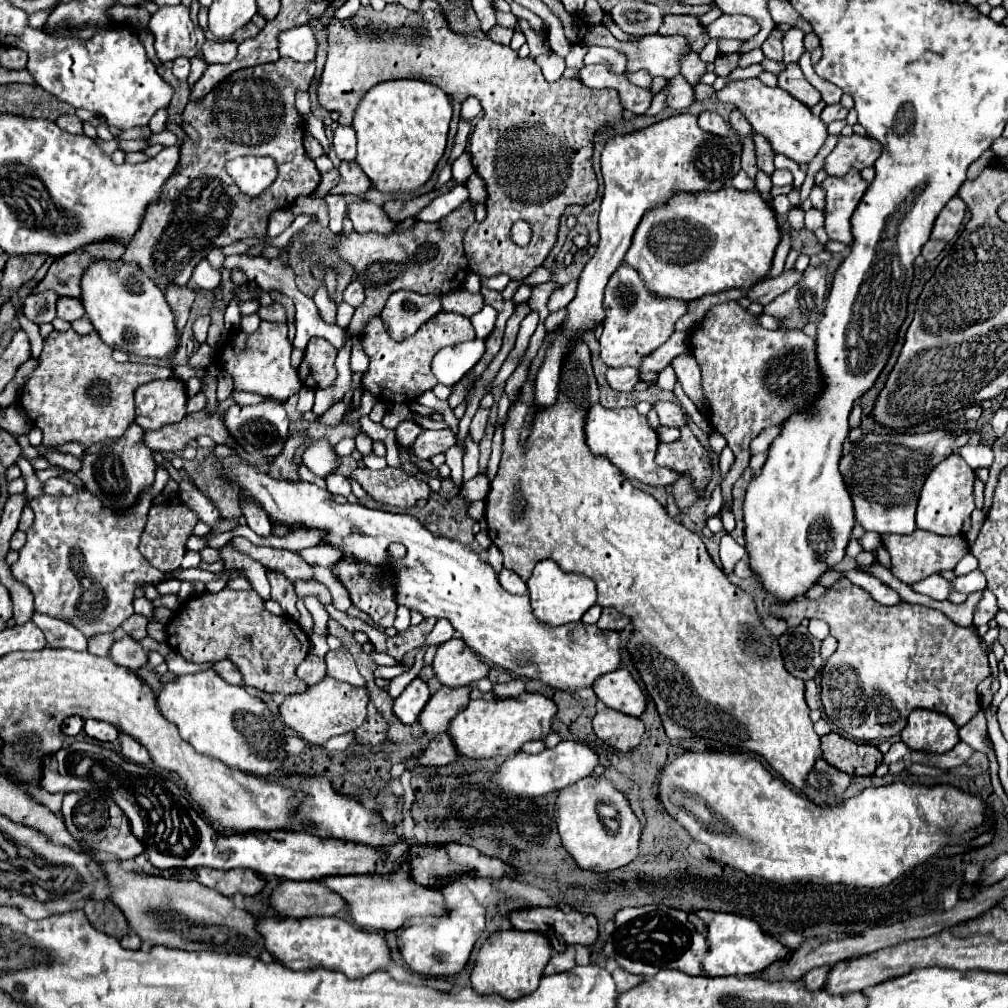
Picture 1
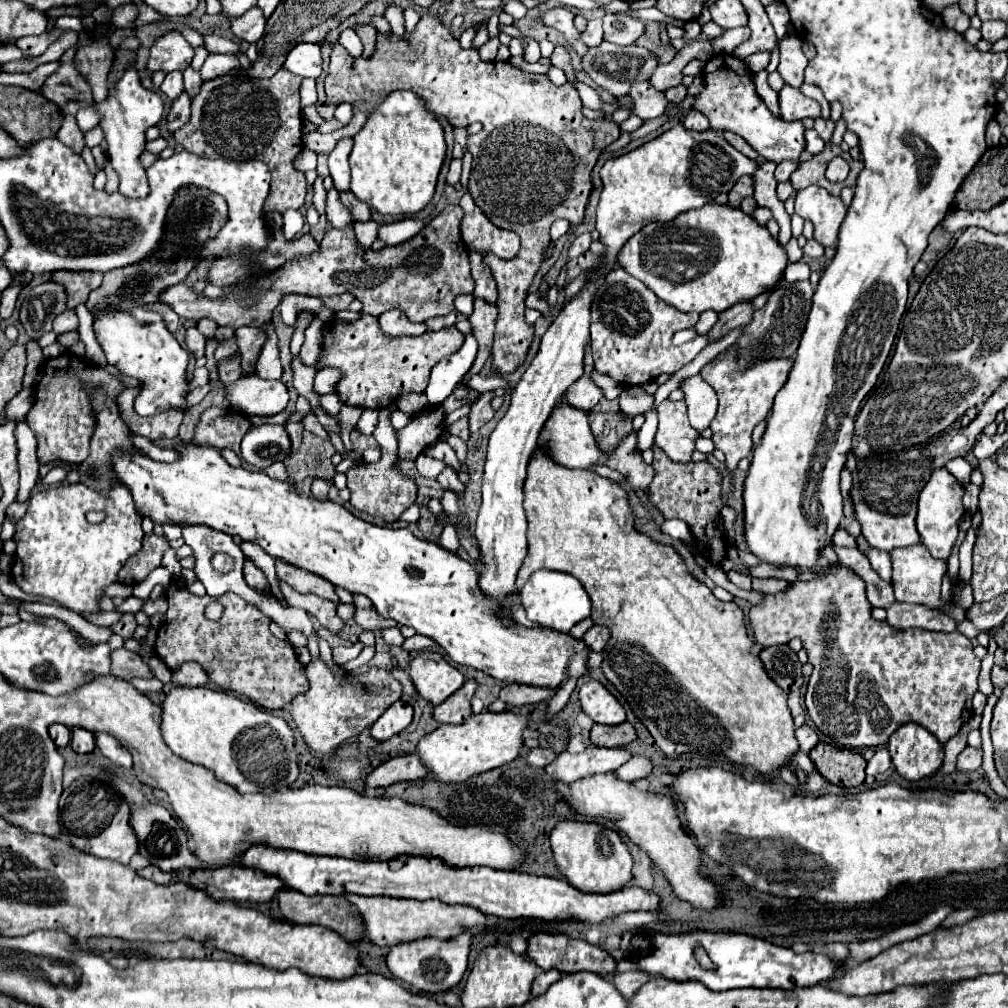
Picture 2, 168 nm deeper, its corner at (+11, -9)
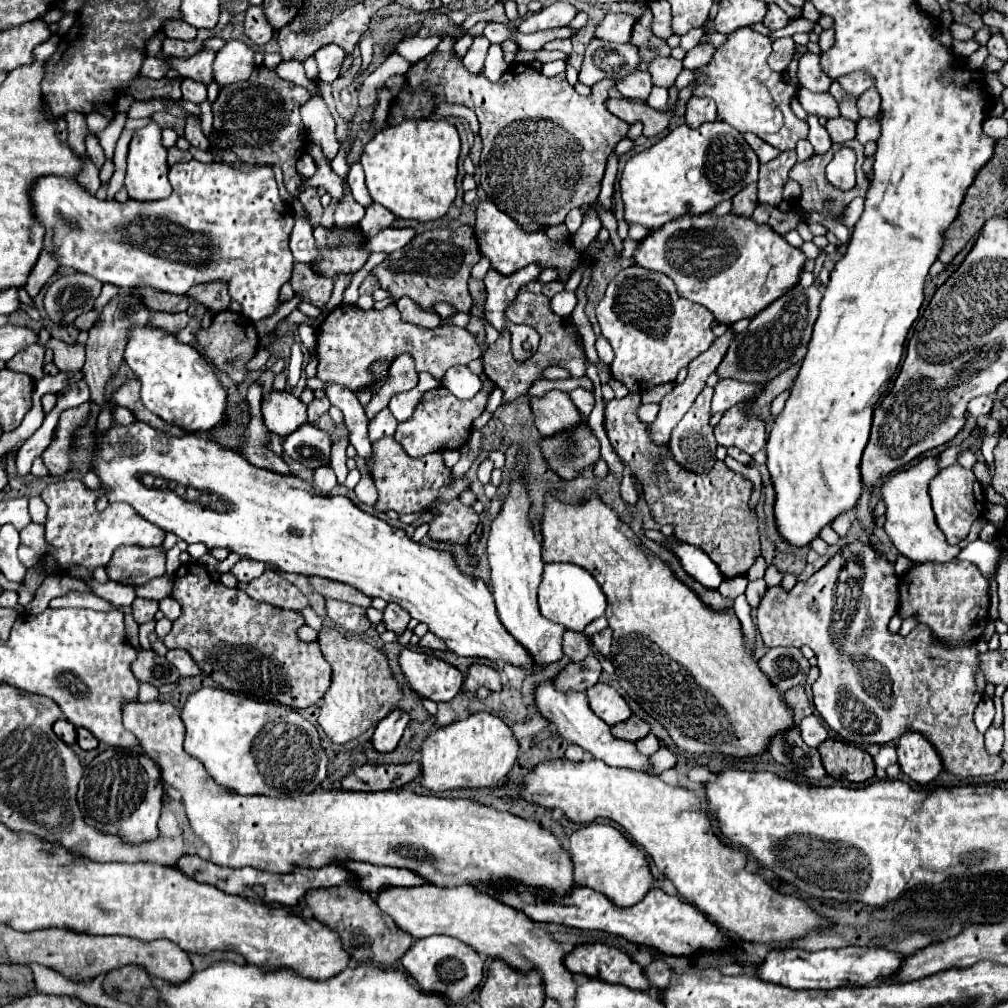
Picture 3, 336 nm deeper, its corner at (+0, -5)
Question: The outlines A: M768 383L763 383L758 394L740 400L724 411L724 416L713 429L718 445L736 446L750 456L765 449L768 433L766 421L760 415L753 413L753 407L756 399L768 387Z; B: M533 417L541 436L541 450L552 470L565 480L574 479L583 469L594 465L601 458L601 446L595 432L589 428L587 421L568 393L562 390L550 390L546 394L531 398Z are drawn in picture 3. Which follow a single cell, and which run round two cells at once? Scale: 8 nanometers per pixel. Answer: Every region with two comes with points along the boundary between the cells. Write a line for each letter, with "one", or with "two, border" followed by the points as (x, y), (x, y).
A: one
B: two, border (584, 420), (578, 425), (564, 431), (559, 431), (555, 435), (541, 438)

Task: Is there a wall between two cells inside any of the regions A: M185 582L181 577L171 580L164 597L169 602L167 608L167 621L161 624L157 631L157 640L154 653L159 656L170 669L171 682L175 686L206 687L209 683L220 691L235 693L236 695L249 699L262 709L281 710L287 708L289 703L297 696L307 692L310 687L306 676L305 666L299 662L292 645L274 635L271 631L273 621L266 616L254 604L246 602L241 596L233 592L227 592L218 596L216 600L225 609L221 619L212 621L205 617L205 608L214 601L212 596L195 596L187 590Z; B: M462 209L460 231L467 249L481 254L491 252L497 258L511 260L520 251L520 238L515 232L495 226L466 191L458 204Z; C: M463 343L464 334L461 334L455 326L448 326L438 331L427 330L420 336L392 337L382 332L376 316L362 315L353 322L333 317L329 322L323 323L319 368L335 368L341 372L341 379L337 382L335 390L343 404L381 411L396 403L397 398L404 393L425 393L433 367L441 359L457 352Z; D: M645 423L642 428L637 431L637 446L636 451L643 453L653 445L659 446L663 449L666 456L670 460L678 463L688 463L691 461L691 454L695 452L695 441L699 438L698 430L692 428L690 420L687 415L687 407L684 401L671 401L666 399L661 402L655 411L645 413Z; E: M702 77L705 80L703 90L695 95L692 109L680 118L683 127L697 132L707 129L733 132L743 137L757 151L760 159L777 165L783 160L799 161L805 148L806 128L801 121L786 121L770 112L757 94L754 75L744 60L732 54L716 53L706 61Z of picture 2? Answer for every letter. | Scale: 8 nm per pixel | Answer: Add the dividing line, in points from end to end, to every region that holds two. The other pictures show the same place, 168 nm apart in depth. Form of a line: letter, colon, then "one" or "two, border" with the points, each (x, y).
A: two, border (170, 669), (175, 669), (185, 661), (193, 661), (200, 665), (210, 682)
B: one
C: one
D: two, border (655, 411), (657, 426), (653, 438), (654, 444)
E: two, border (692, 109), (698, 109), (706, 117), (710, 128)

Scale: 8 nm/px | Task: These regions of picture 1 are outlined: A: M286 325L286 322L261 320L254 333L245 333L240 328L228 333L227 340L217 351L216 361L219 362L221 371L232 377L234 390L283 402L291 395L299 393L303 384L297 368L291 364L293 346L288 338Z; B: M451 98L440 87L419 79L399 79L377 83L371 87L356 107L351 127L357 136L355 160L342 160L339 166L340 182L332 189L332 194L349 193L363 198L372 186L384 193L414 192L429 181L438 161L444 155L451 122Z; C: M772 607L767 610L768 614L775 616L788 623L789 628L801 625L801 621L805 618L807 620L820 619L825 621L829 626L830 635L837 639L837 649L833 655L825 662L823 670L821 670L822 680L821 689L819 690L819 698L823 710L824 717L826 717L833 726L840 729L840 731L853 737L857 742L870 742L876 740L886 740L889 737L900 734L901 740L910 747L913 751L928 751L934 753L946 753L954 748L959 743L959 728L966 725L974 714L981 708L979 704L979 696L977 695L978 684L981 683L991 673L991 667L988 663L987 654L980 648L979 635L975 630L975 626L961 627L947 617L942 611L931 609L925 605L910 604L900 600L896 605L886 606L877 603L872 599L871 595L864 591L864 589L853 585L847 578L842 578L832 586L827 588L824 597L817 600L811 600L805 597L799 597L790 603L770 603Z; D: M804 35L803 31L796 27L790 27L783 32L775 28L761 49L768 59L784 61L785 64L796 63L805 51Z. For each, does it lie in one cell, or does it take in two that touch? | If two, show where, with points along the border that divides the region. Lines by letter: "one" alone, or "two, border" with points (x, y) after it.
A: one
B: two, border (355, 160), (363, 172), (372, 184)
C: two, border (958, 728), (944, 712), (916, 707), (907, 716), (905, 725), (900, 733)
D: two, border (783, 32), (780, 38), (783, 60)

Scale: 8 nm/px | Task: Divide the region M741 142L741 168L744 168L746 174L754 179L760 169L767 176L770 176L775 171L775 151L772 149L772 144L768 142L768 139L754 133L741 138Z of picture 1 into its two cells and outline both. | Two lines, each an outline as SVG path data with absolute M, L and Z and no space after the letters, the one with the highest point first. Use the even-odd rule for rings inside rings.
M758 133L753 134L753 139L758 169L762 170L767 176L770 176L775 171L775 151L772 149L772 144L768 142L768 139L765 139L764 136Z
M753 135L741 138L742 152L741 152L741 168L744 168L746 174L751 178L755 178L757 175L758 166L756 164L756 153Z

